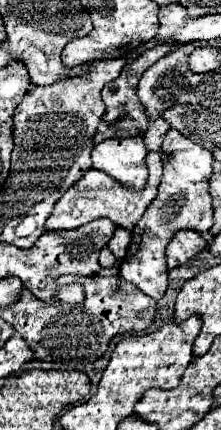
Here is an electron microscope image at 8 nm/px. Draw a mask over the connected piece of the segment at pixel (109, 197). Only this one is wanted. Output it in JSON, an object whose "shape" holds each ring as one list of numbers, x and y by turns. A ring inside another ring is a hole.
{"shape":[[149,152,147,154,147,168,149,168,149,182,145,186,145,190,141,192,133,192,133,190,125,190,123,186,119,186,117,182,113,182,113,178,109,178,105,172,99,170,89,170,79,182,75,182,57,202,57,206,53,208,51,216,45,222,45,230,47,232,57,232,57,230,75,230,91,220,97,218,109,218,113,220,117,226,131,230,137,220,143,216,143,212,147,210,147,206,153,202,153,198,157,196,157,188,163,176,163,164,161,164,161,154,159,152]]}

